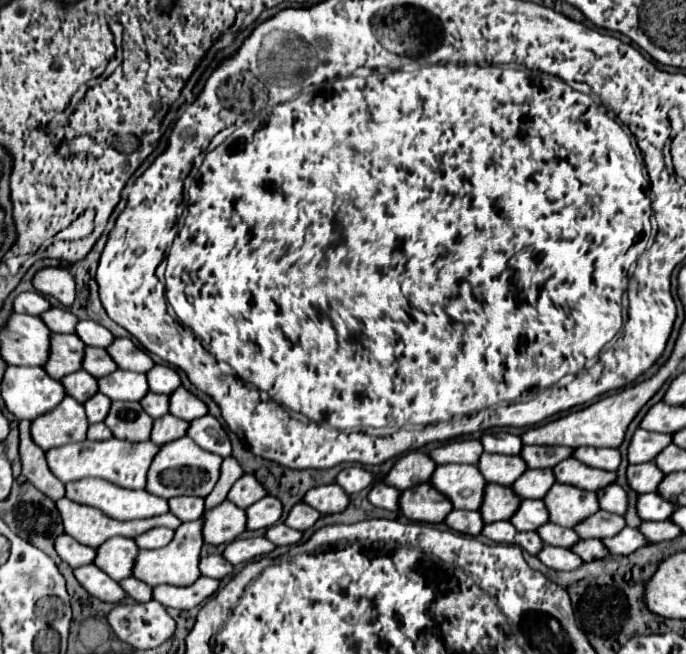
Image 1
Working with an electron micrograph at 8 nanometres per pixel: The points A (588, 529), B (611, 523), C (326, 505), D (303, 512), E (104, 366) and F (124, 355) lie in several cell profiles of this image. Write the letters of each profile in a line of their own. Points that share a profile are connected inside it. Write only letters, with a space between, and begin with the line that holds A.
A B
C
D
E
F

